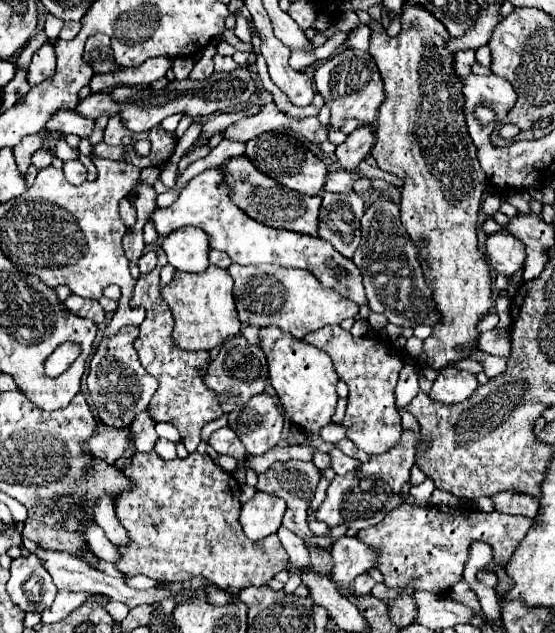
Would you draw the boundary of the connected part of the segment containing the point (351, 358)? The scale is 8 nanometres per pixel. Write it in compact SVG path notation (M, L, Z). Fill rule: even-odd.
M328 325L318 331L312 331L304 337L304 341L326 351L332 357L338 377L350 389L346 415L342 419L342 425L346 425L348 429L348 439L352 439L358 449L370 455L384 453L396 447L403 428L395 402L392 401L394 401L394 387L406 363L400 351L388 345L380 337L370 337L370 335L352 337L351 333L340 325Z

